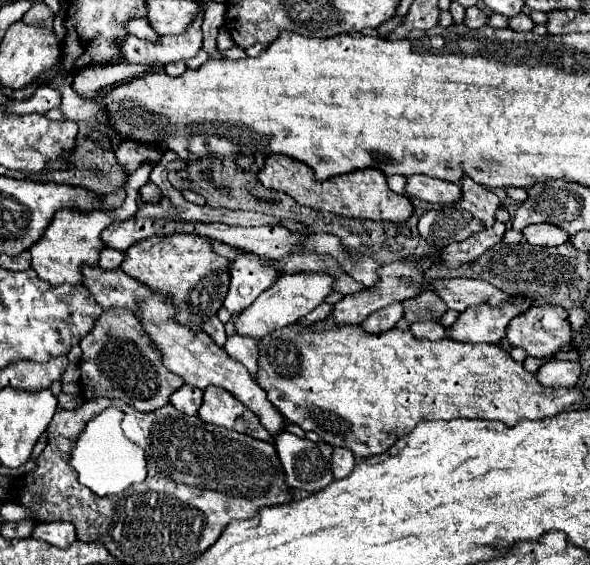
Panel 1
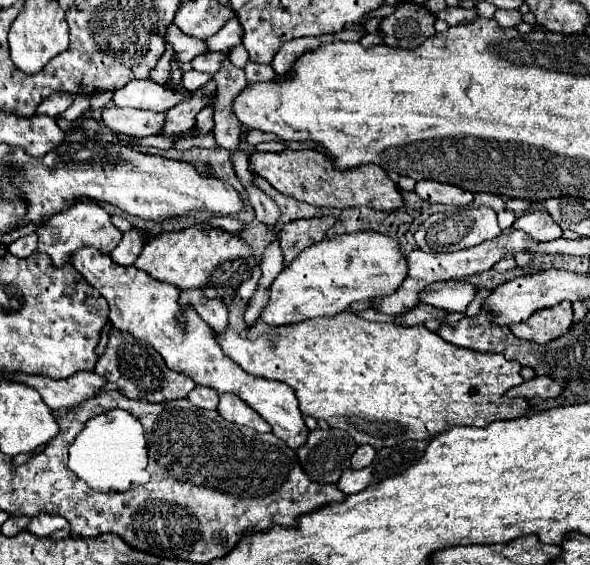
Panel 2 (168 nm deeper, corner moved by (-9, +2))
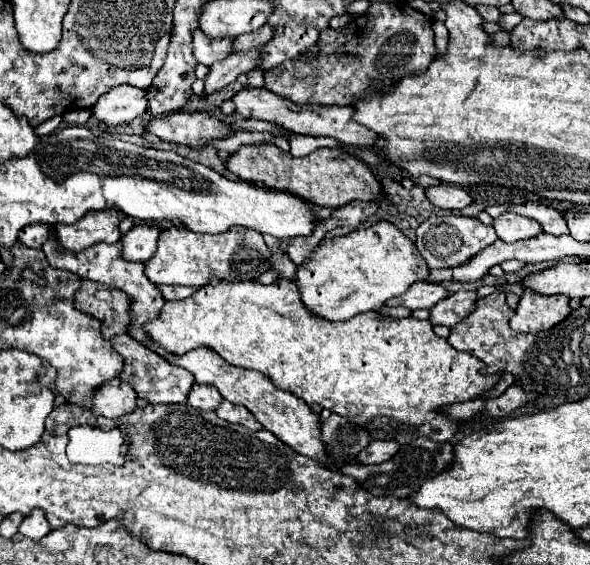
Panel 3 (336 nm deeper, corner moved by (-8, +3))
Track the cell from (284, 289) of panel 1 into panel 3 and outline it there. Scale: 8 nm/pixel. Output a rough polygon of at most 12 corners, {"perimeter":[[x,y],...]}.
{"perimeter":[[391,222],[321,240],[297,266],[309,312],[349,320],[429,268]]}

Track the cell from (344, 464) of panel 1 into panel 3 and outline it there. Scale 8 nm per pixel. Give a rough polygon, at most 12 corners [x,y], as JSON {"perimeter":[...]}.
{"perimeter":[[373,440],[357,454],[361,464],[381,464],[399,446],[391,440]]}

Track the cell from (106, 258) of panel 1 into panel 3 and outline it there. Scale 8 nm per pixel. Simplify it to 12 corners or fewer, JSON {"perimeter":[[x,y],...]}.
{"perimeter":[[135,224],[121,238],[123,260],[149,260],[161,228]]}

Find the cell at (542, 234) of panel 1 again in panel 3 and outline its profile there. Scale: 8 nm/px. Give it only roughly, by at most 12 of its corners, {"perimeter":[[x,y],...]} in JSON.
{"perimeter":[[501,214],[493,228],[503,242],[533,238],[543,232],[533,218]]}

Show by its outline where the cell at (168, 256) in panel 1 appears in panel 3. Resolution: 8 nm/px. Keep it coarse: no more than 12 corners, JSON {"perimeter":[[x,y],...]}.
{"perimeter":[[167,228],[145,262],[153,284],[201,288],[269,270],[259,232]]}

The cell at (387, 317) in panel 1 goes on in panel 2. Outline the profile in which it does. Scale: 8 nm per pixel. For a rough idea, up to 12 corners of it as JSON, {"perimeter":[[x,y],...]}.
{"perimeter":[[416,305],[396,321],[404,325],[422,325],[430,319],[444,319],[446,313]]}

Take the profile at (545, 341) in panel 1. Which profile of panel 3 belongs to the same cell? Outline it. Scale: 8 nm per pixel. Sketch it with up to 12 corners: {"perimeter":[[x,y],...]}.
{"perimeter":[[525,292],[509,320],[537,334],[569,316],[567,296]]}

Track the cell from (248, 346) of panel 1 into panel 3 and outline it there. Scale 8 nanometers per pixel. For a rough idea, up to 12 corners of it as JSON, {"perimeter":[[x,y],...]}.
{"perimeter":[[271,250],[277,278],[293,280],[295,266],[281,252]]}

